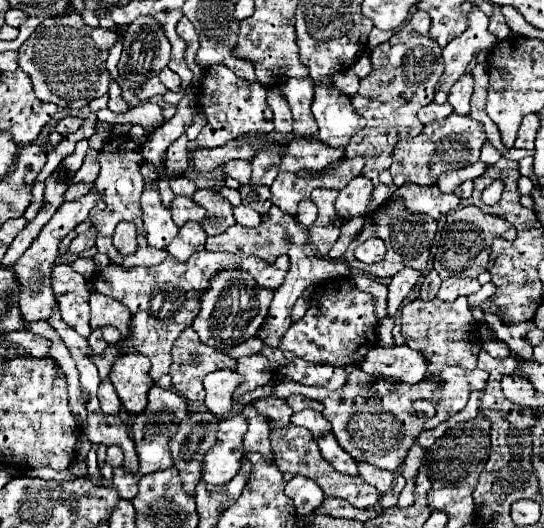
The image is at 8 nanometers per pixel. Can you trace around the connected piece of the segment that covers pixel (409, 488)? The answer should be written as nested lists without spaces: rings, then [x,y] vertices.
[[[407,480],[407,486],[401,490],[401,494],[399,494],[399,502],[397,502],[397,506],[409,506],[409,504],[413,504],[413,488],[415,488],[415,482],[411,482],[411,480]]]

